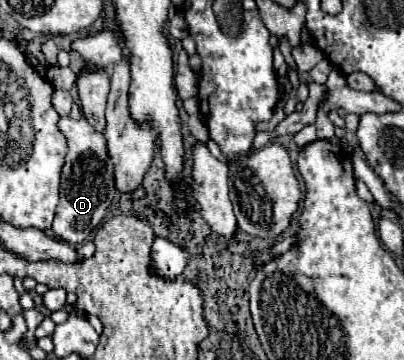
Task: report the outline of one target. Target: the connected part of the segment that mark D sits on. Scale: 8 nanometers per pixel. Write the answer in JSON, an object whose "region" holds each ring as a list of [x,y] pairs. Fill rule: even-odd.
{"region":[[[60,118],[58,122],[62,134],[68,138],[68,154],[66,164],[62,168],[62,182],[60,182],[60,204],[52,222],[52,232],[56,238],[68,244],[80,244],[86,236],[100,224],[110,206],[116,188],[114,188],[114,166],[106,150],[106,138],[98,134],[88,120],[72,120]]]}

